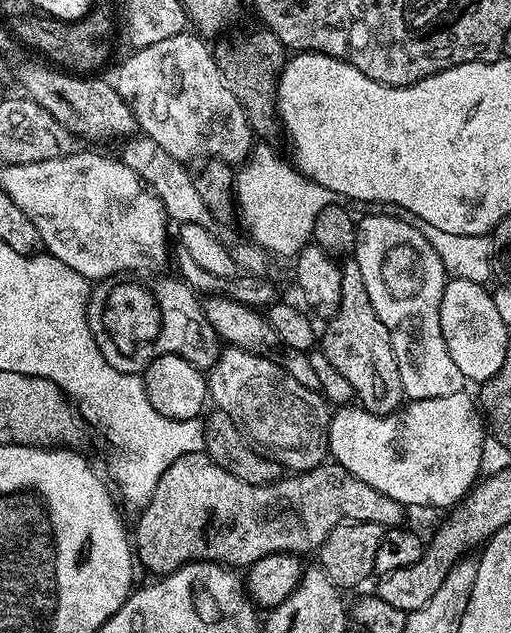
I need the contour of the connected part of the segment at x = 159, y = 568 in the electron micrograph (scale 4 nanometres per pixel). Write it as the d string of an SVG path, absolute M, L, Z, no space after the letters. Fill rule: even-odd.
M200 451L170 460L168 470L160 474L160 482L156 482L156 490L152 490L152 498L141 512L138 525L132 528L136 560L141 567L143 564L148 571L155 572L155 577L161 578L193 560L212 560L215 564L246 570L268 554L313 553L321 548L324 538L328 538L328 534L332 534L338 524L355 520L383 526L401 525L404 507L387 494L366 485L335 462L323 462L317 468L287 475L273 484L249 484L244 482L244 478L236 478L236 474L224 470L224 466L207 456L205 451Z

